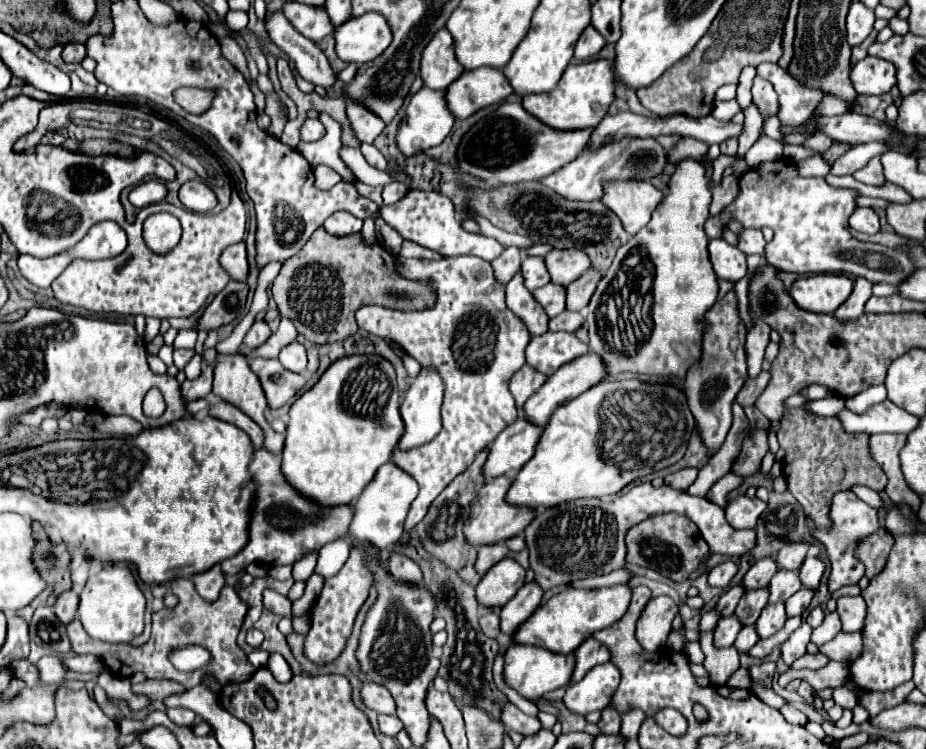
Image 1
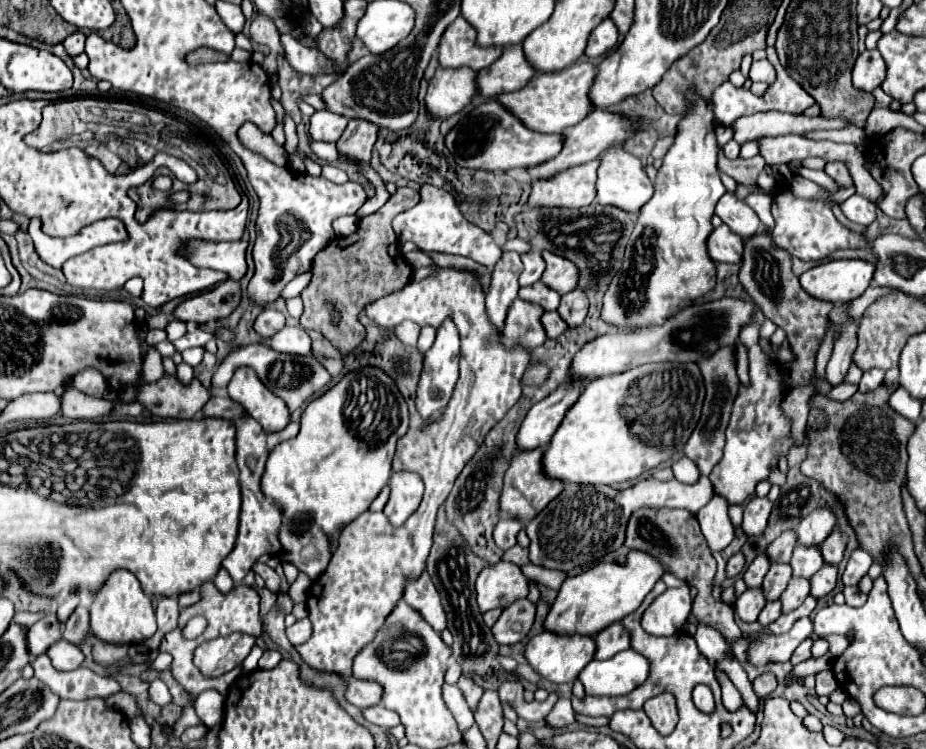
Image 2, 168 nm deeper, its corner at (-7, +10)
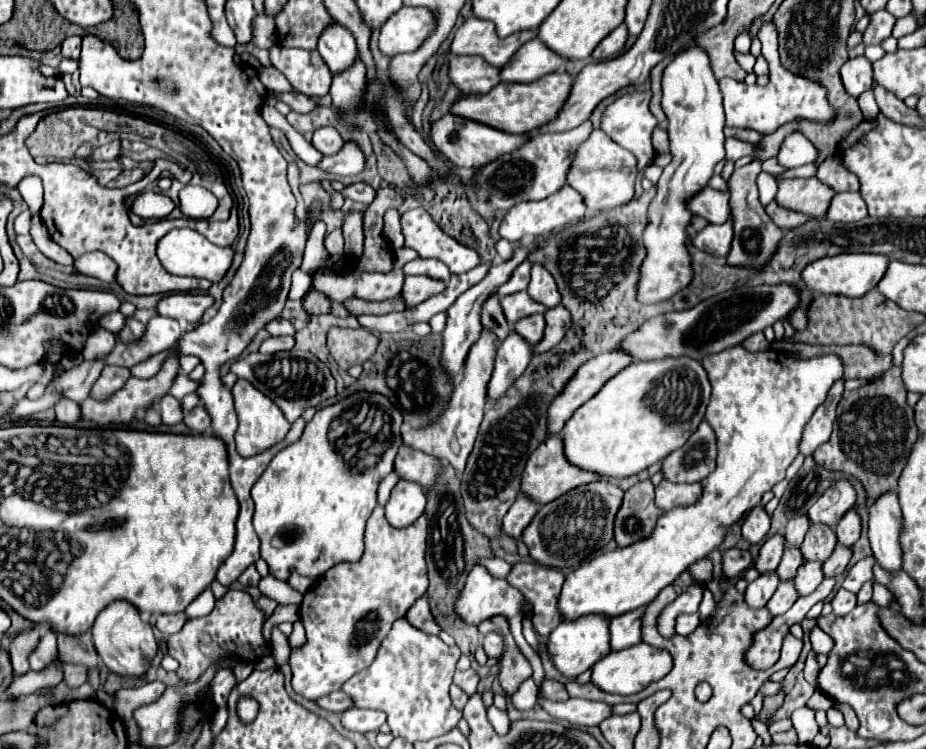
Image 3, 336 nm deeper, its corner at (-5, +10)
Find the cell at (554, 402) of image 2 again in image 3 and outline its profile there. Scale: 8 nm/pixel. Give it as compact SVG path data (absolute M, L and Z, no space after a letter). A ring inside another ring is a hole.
M611 350L585 362L577 370L575 378L569 380L569 386L565 386L565 390L553 400L553 406L549 408L549 434L559 434L571 414L593 398L609 378L619 374L633 360L635 358L625 350Z

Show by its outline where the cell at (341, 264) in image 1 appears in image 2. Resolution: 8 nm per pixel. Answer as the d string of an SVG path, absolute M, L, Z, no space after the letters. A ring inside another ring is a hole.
M407 186L397 188L397 192L389 198L389 202L381 210L361 218L355 234L335 238L315 254L309 268L311 282L301 292L305 312L299 324L305 330L313 328L321 332L341 352L351 352L355 346L359 346L365 328L357 316L363 310L365 302L399 292L411 282L413 270L401 254L399 240L391 228L391 220L399 212L415 206L417 200L419 200L417 190Z

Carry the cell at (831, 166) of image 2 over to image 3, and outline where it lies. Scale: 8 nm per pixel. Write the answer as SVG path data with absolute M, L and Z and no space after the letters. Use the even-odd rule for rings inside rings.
M817 178L781 180L779 190L775 194L775 202L781 208L801 212L811 218L825 216L831 198L833 192L829 192L829 186L821 186Z

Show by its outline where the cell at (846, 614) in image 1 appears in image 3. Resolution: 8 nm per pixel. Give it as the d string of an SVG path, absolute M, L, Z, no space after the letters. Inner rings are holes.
M839 588L839 592L831 600L831 606L833 606L833 614L835 616L849 614L855 608L855 604L857 604L857 596L853 592L847 592L845 588Z

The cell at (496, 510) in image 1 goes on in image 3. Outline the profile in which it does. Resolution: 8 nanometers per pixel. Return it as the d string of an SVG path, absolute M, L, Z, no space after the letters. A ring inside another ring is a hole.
M555 434L555 436L549 436L545 442L541 442L541 446L529 456L529 462L527 462L525 474L523 474L521 492L531 496L535 502L539 502L543 506L543 504L563 496L565 492L569 492L569 490L573 490L573 488L577 488L581 484L595 482L595 480L599 480L597 474L581 470L579 466L573 466L565 458L565 452L563 452L563 434Z

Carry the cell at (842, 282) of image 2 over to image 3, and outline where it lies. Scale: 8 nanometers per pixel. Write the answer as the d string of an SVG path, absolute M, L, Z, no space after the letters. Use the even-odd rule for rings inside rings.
M839 254L809 264L803 270L801 278L809 290L823 294L853 294L855 298L859 298L879 284L883 274L887 272L887 266L889 258L885 254Z

